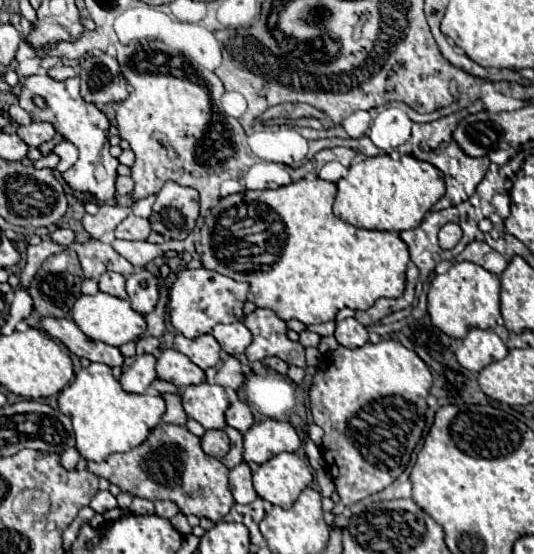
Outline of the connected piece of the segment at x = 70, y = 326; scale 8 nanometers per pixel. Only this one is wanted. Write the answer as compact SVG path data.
M40 317L40 329L44 329L50 337L66 345L74 355L86 357L90 361L106 363L110 367L120 367L124 357L118 347L104 345L100 341L88 339L72 319L56 319L56 317Z

